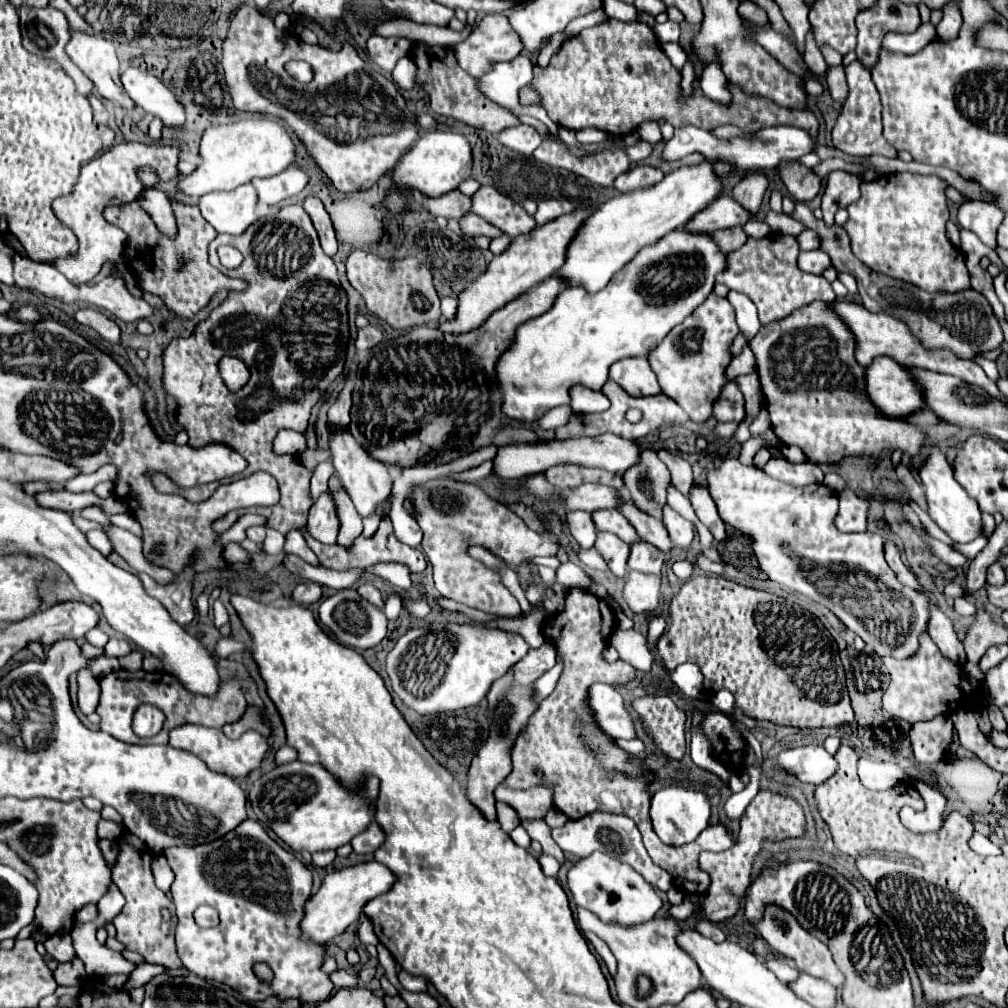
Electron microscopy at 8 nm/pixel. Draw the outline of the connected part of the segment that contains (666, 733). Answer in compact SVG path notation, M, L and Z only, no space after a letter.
M647 697L633 701L635 711L643 717L657 749L669 759L685 755L685 713L671 705L671 699Z

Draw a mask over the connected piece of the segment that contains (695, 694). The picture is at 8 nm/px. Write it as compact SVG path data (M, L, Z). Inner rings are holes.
M693 663L679 665L673 671L667 671L667 681L692 699L703 699L703 675Z

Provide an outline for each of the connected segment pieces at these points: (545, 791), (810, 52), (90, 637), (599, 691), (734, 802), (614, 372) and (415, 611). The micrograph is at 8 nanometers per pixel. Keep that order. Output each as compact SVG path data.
M499 785L495 789L495 799L513 807L521 819L543 819L545 813L553 807L551 787L531 787L525 791L513 791L505 789L505 785Z
M812 29L805 37L805 53L803 53L803 57L805 57L807 65L809 65L815 73L825 73L825 71L827 71L827 63L825 63L823 55L821 55L821 51L819 51L816 45Z
M99 627L91 629L85 637L87 637L87 641L89 641L91 645L95 645L95 647L105 647L105 643L107 643L107 639L109 639L109 637L99 629Z
M593 685L589 691L595 719L615 739L635 739L635 723L625 707L621 693L611 685Z
M759 765L749 767L749 775L751 775L749 785L743 791L733 793L725 803L725 815L729 819L739 819L743 815L743 811L749 807L749 803L753 801L753 795L757 795L757 791L759 791L759 775L761 775Z
M645 357L621 359L621 361L613 363L609 369L609 379L613 379L633 397L661 393L657 375L653 373L653 369L649 367L649 361Z
M404 600L403 605L405 606L409 614L420 618L425 617L431 611L431 607L429 606L426 600L420 601Z

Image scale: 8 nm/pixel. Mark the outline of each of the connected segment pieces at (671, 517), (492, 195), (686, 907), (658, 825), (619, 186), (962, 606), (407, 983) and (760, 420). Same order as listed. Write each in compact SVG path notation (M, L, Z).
M665 507L663 509L663 523L669 531L669 537L671 541L677 545L677 547L683 547L683 549L689 549L691 547L691 541L695 537L695 527L691 521L683 519L677 511L673 511L671 507Z
M481 187L471 197L471 211L511 237L525 235L535 227L535 219L495 187Z
M684 898L681 904L671 906L669 913L674 919L678 921L685 921L693 915L694 910L695 907L690 900Z
M663 787L653 795L651 801L651 819L657 837L667 845L685 845L697 839L697 835L709 825L711 817L711 801L709 795L701 789L685 789L685 787Z
M637 165L635 169L619 175L613 183L613 187L621 193L633 191L633 189L641 189L645 185L655 185L657 181L661 181L663 171L659 167L649 167L649 165Z
M958 597L954 599L954 610L962 616L973 616L976 612L976 607L964 597Z
M399 971L399 983L403 985L403 989L407 991L427 991L427 981L423 977L417 977L417 975L411 975L407 971Z
M765 407L761 409L757 418L754 419L750 426L750 432L752 436L763 434L770 428L769 413Z

